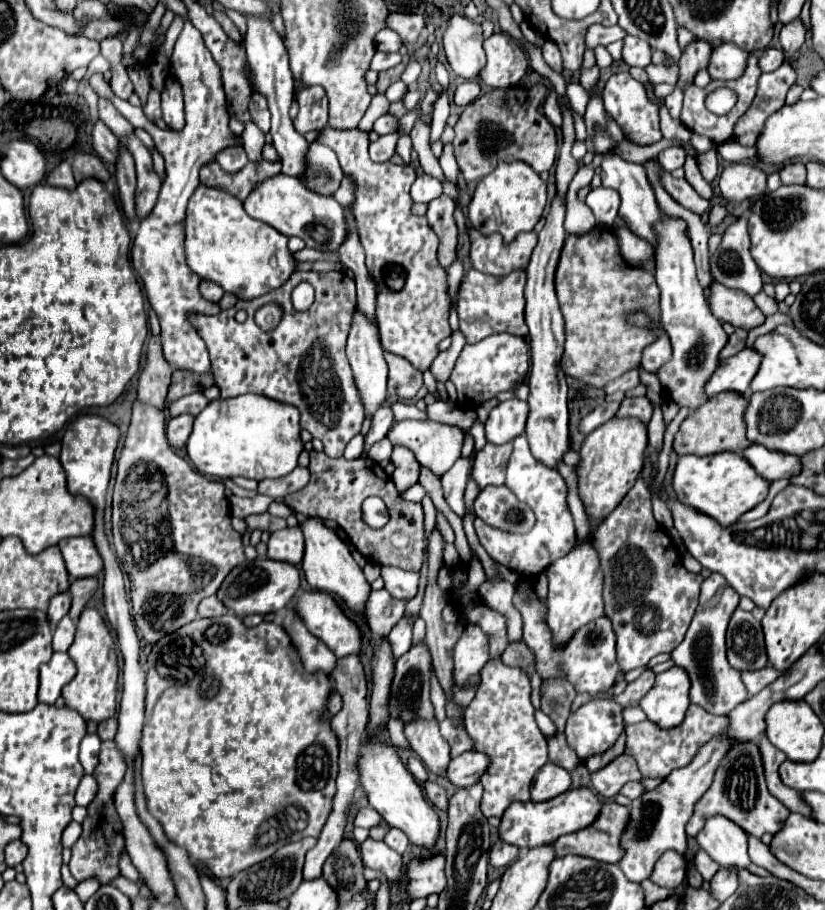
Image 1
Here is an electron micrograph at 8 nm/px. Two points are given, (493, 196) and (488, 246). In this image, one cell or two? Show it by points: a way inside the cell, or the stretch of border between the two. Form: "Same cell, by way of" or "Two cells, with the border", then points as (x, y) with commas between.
Two cells, with the border (469, 228), (478, 230), (485, 236), (499, 234), (499, 236), (502, 236), (505, 244), (514, 241), (520, 233), (534, 230)

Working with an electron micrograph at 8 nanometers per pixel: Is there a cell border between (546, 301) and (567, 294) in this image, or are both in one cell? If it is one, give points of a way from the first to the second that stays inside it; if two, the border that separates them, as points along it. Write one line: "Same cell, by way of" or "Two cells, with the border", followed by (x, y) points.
Two cells, with the border (567, 235), (565, 245), (560, 253), (554, 279), (565, 329), (564, 352), (560, 365), (567, 378)

